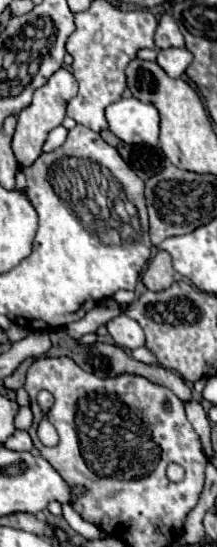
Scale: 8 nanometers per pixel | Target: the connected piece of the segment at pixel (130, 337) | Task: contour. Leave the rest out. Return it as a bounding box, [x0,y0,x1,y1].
[107,314,145,350]

